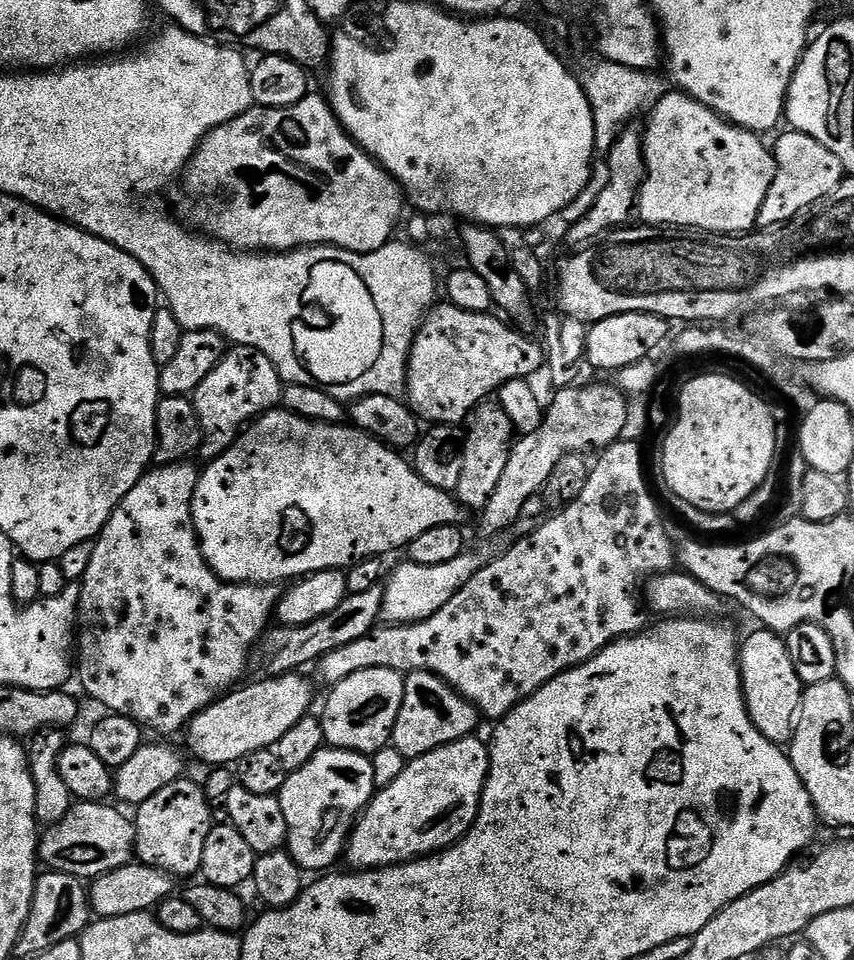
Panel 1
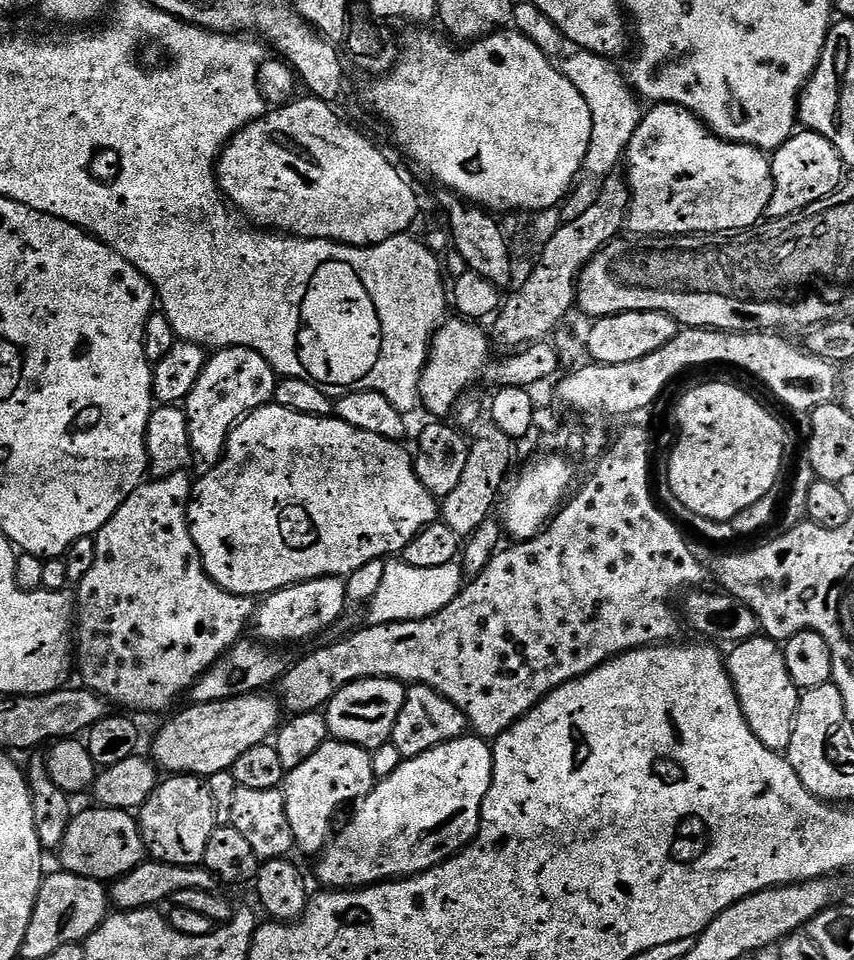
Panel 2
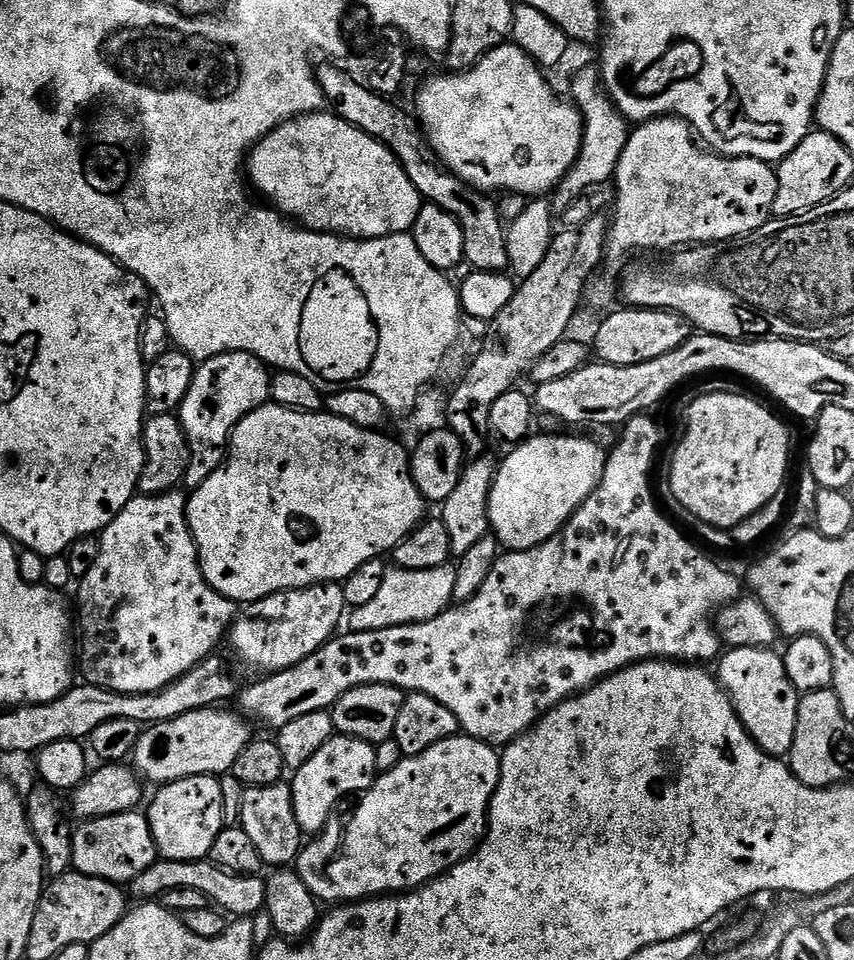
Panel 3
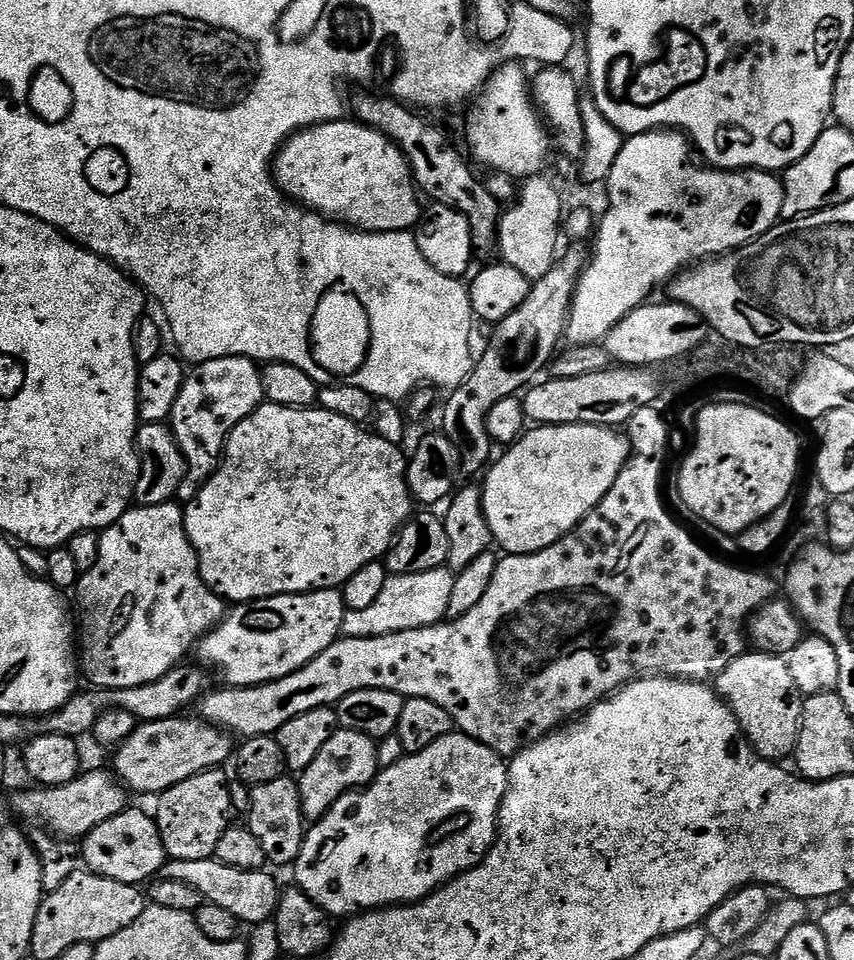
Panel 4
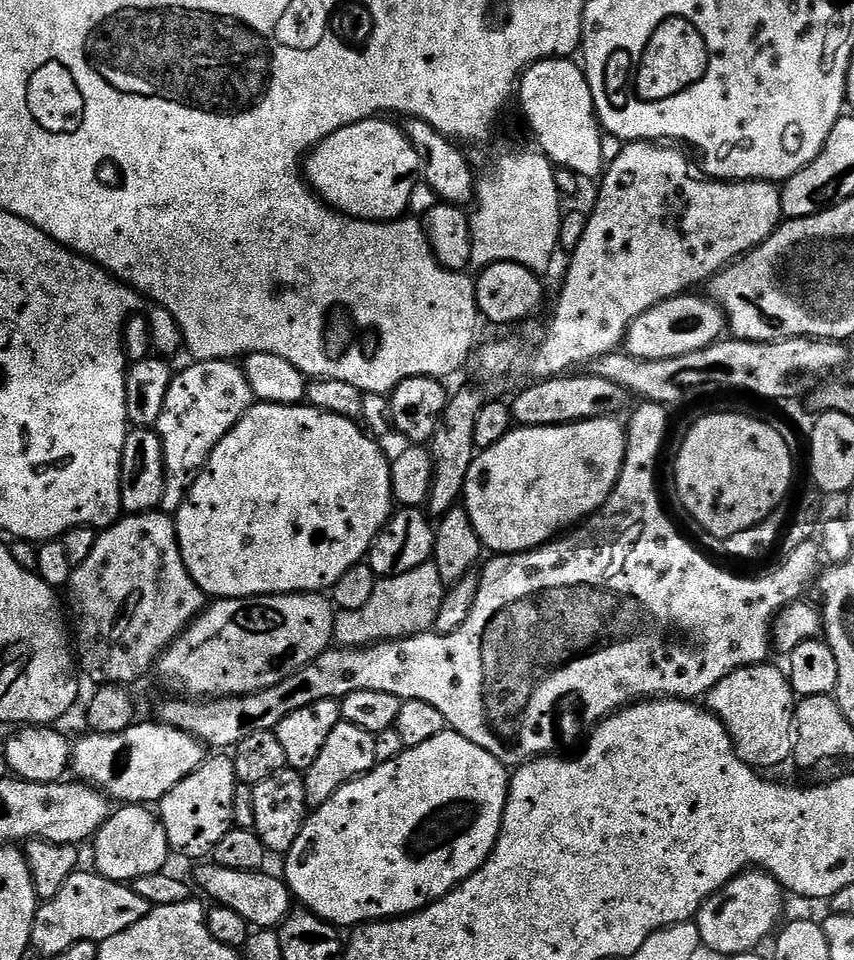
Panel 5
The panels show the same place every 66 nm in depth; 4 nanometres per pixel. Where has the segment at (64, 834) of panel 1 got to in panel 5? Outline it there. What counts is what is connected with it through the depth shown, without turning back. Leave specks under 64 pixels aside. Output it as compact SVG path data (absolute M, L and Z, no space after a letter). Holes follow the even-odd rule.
M139 804L120 806L117 809L117 812L115 809L105 819L91 841L95 871L101 876L121 882L131 882L146 874L165 871L169 867L167 864L170 849L159 815L151 807Z

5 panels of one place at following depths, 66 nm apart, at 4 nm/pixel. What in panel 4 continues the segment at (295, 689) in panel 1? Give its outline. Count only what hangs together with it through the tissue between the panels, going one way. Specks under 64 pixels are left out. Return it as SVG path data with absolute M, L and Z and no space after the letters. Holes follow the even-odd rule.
M199 718L180 719L141 723L130 738L118 745L112 764L116 767L115 775L125 789L159 794L178 782L186 782L186 778L194 774L216 770L229 763L234 751L234 740L229 733L215 728L213 724L205 724Z

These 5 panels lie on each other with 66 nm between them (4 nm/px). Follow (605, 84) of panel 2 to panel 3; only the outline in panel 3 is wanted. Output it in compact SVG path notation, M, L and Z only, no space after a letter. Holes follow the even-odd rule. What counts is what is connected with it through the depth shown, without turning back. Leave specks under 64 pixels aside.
M597 67L580 69L572 78L570 90L571 99L584 119L583 144L575 166L560 180L556 188L558 192L576 192L572 194L582 196L587 193L586 190L607 181L609 183L615 177L622 150L625 149L630 135L630 124L617 112L607 93L600 89Z

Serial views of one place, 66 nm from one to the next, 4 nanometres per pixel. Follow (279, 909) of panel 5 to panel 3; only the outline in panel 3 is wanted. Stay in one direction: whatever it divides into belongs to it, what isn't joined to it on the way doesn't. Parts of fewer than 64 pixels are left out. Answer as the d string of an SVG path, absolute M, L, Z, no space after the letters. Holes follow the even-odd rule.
M157 859L154 866L150 866L150 870L142 870L142 874L138 874L138 878L134 878L130 882L130 892L133 897L137 896L137 901L152 902L157 898L162 898L170 890L178 890L185 888L186 890L198 890L202 894L206 894L206 898L215 907L223 910L232 918L252 918L256 913L264 910L264 899L266 898L266 886L264 880L260 876L239 876L237 872L227 872L224 868L217 868L215 864L208 860L195 860L194 862L174 862L173 860Z

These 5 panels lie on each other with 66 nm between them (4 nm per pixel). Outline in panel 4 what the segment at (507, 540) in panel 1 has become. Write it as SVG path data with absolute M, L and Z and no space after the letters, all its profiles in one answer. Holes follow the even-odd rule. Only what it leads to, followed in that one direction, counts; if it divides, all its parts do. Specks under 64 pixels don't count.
M447 567L426 570L422 574L389 576L378 598L374 598L366 610L345 611L343 635L370 638L441 623L448 612L453 579L453 573Z

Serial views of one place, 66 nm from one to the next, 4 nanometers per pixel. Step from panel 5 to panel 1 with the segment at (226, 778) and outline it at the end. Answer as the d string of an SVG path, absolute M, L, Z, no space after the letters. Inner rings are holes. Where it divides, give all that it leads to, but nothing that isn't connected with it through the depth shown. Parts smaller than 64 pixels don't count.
M177 778L172 784L166 786L166 790L153 792L150 798L146 798L135 809L134 823L136 826L136 850L135 859L146 866L154 866L163 872L169 872L172 877L195 877L202 866L202 850L206 847L206 834L210 834L214 823L212 817L213 805L206 798L203 787L189 778Z

